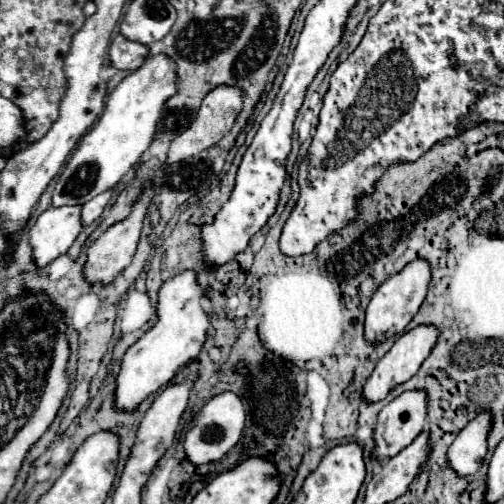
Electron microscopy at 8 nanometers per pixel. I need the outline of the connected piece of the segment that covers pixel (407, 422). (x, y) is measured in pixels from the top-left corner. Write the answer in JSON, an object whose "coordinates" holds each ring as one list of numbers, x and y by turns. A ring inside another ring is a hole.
{"coordinates":[[404,391,388,403,376,419,374,427,374,461,384,461,408,447,426,425,426,393]]}

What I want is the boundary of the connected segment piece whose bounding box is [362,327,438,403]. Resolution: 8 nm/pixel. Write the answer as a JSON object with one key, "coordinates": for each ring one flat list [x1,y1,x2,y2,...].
{"coordinates":[[414,327,412,331,406,331,402,337,398,337,398,341,392,345,392,349,378,361,374,373,368,377,364,389,362,389,362,399,366,403,376,403,382,401,384,397,388,397,388,393,406,383,422,365,422,361,426,359,426,355,430,355,434,343,436,343,438,331,434,331,434,327]]}

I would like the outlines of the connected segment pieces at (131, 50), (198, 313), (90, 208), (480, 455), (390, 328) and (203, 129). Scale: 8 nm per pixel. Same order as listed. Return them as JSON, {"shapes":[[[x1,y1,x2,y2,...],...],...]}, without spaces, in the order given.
{"shapes":[[[116,35,110,45,110,61,112,67,124,69,124,71,136,71,148,55,148,47,128,41,122,35]],[[184,271,162,283,158,291,156,325,150,331,146,331,122,357,120,371,116,377,116,393,114,393,116,411,120,413,136,411,136,407,148,395,168,385,178,371,182,371,188,363,192,363,198,357,206,341,206,331,210,327,210,321,202,303,204,303,204,293,196,281,194,271]],[[104,191,102,195,96,195,90,203,82,205,82,225,84,227,94,223,102,215,102,211,104,211,104,207,106,207,110,197,112,197,112,191]],[[484,411,482,415,478,415,478,419,472,419,450,445,446,461,458,477,468,477,478,471,488,447,486,437,490,431,490,423,492,415,490,411]],[[422,259,408,263,398,275,392,275,388,281,384,281,378,287,378,291,372,295,372,299,366,307,366,321,364,321,366,341,376,345,398,333,404,333,406,325,412,321,412,317,416,315,416,311,420,309,420,305,426,297,428,283,430,283,430,265]],[[222,85,222,87,216,87,214,91,210,91,210,95,206,95,206,99,202,101,202,107,200,107,198,117,194,119,194,123,172,141,166,163,182,161,190,155,196,155,196,153,212,147,214,143,218,143,230,131,230,127,234,125,240,109,242,109,242,91,238,91,238,87]]]}

